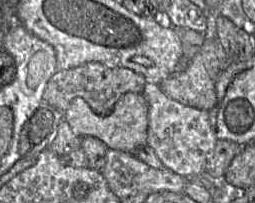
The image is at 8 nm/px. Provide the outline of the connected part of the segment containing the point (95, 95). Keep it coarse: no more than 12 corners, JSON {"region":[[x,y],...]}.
{"region":[[90,62],[57,71],[42,104],[65,112],[82,98],[108,116],[122,95],[143,75]]}

